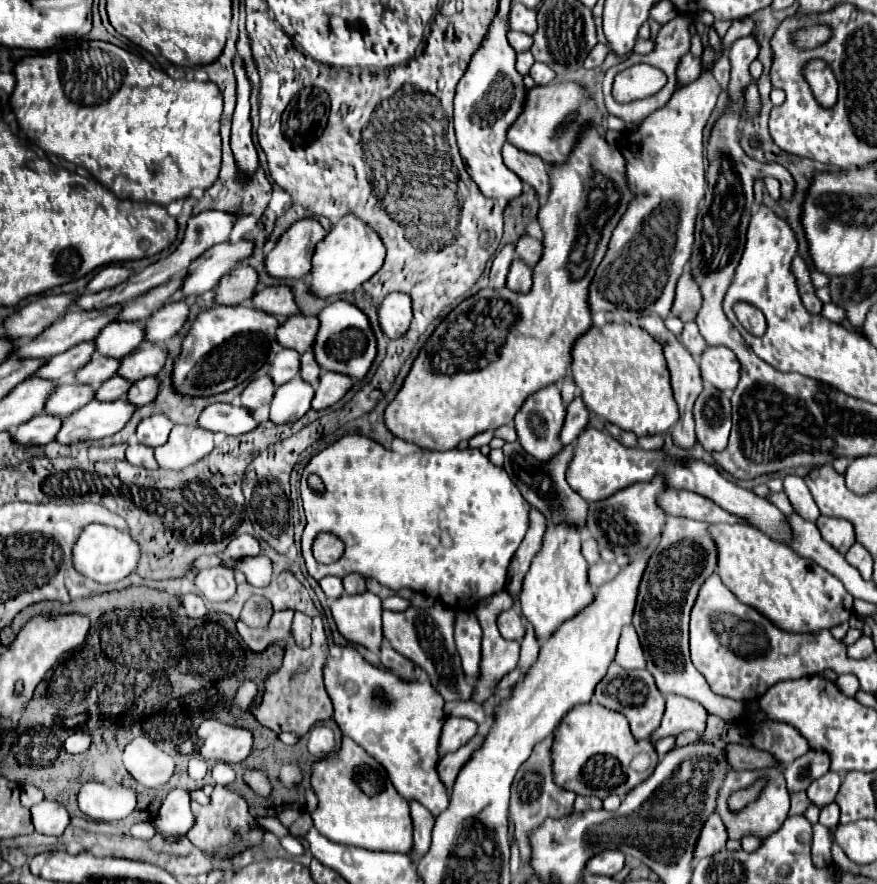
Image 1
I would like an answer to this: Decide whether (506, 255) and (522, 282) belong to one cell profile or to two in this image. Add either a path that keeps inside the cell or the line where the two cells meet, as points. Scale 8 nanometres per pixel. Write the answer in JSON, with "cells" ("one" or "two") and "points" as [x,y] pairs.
{"cells":"two","points":[[506,287],[507,277],[512,262],[517,257]]}

